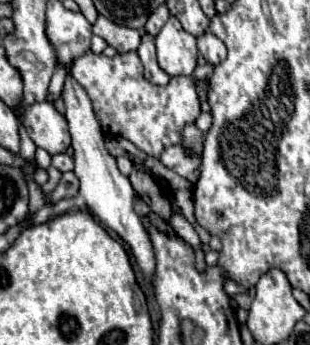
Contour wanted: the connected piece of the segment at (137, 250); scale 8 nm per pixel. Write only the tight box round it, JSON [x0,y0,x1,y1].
[28,75,156,287]

